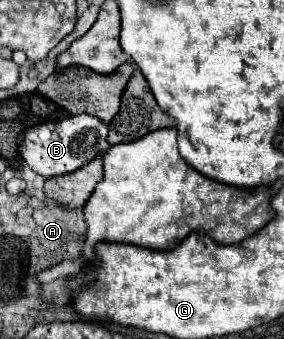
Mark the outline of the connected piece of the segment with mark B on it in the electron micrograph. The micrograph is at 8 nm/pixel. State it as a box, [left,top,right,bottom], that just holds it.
[20,114,110,178]

